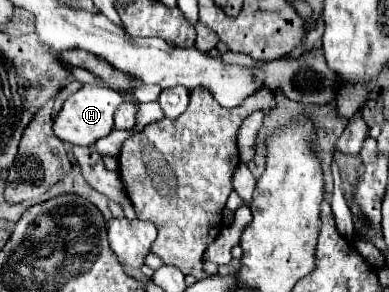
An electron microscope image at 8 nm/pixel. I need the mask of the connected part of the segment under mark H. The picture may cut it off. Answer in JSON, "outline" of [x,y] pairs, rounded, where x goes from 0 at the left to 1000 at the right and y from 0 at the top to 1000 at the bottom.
{"outline":[[[213,291],[198,318],[188,318],[162,353],[162,373],[152,380],[152,394],[147,394],[141,421],[136,421],[136,449],[157,483],[172,483],[183,497],[229,503],[249,476],[285,455],[285,442],[290,442],[290,387],[321,346],[326,346],[326,325],[311,325],[311,318],[301,318],[301,312],[280,305],[280,298]]]}

